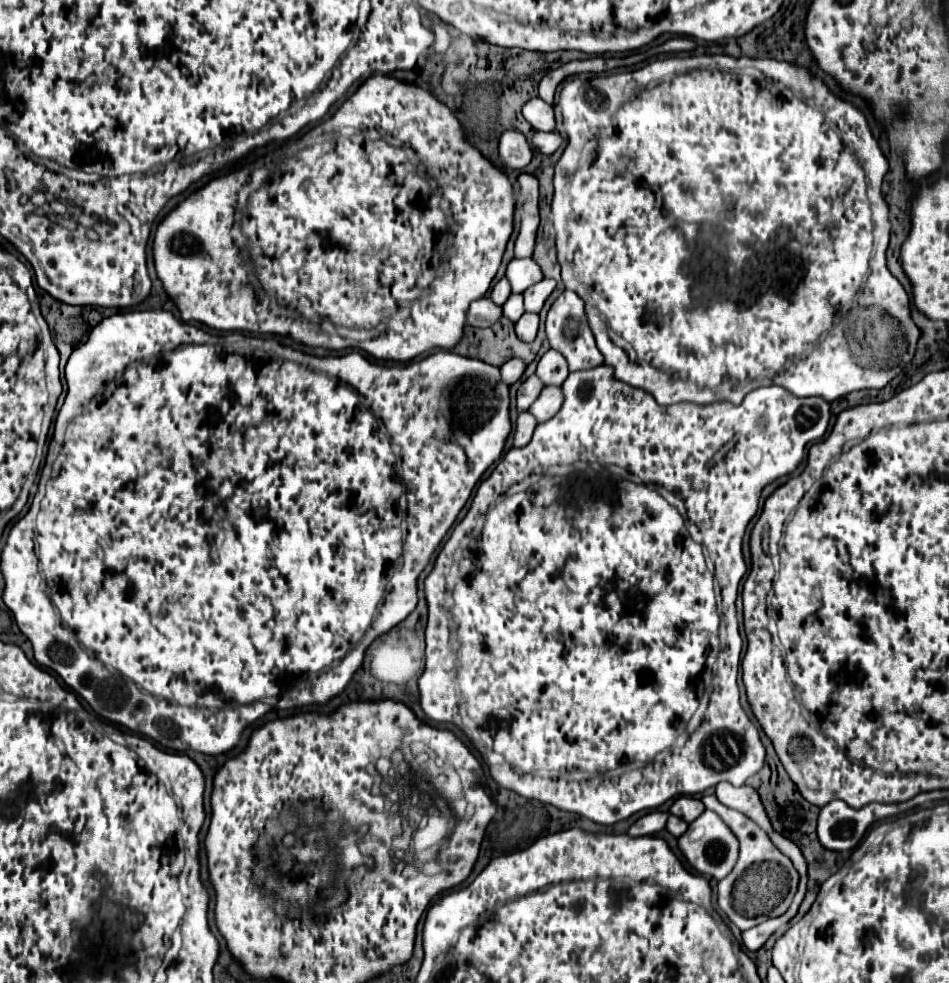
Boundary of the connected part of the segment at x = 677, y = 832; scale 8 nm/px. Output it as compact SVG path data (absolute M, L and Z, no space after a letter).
M670 815L666 829L668 829L668 831L674 835L674 837L680 837L680 835L684 835L684 833L686 833L686 829L688 829L688 823L686 823L684 819L678 819L676 815Z

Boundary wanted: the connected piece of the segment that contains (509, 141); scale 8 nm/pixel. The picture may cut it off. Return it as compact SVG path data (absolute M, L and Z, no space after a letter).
M506 131L500 139L500 157L504 167L522 169L532 161L532 147L520 131Z

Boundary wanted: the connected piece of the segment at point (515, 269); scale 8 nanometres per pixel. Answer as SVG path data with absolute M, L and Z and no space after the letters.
M512 259L506 269L506 277L512 285L512 293L524 293L530 285L538 283L544 275L540 271L540 265L532 259Z

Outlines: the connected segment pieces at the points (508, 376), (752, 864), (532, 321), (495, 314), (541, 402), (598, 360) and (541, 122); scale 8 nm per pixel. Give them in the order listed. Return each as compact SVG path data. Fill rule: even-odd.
M514 357L514 359L506 361L506 363L500 367L500 371L502 371L502 379L504 379L508 385L512 385L512 383L516 383L516 381L524 375L526 363L522 363L522 359Z
M704 795L702 803L706 805L706 809L718 813L740 841L740 857L738 857L734 871L718 883L720 909L742 931L756 927L756 925L764 923L766 919L784 915L796 895L798 879L800 879L798 871L794 869L790 859L786 855L782 855L774 847L774 843L770 843L770 837L766 835L766 831L762 831L756 823L752 823L750 817L742 815L740 811L724 807L714 795Z
M524 313L518 323L516 323L516 335L522 341L534 341L536 333L538 333L538 325L540 325L540 317L538 313Z
M488 297L474 301L468 309L468 323L474 327L492 327L500 317L502 317L502 307Z
M546 387L542 391L542 395L530 407L530 413L538 419L538 423L542 423L542 421L548 421L550 417L554 417L560 411L562 403L564 403L562 389L560 387Z
M564 291L550 307L548 317L546 317L546 335L548 335L552 349L560 351L566 357L570 371L592 369L592 367L598 367L604 363L604 357L596 347L594 335L590 331L590 325L588 325L586 313L584 313L584 301L574 291Z
M540 97L530 99L524 109L524 119L536 129L536 131L554 131L556 129L556 119L554 119L554 109L552 105L544 103Z

